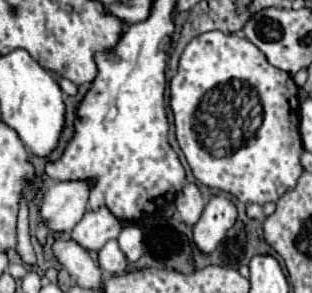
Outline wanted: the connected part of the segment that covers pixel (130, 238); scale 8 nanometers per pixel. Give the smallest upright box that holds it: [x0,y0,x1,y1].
[117,225,143,263]

